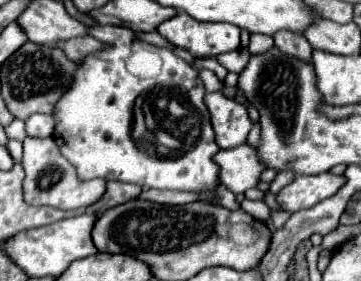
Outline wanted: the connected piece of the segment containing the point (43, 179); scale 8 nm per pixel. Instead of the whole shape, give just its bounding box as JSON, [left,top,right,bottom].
[23,138,107,208]

